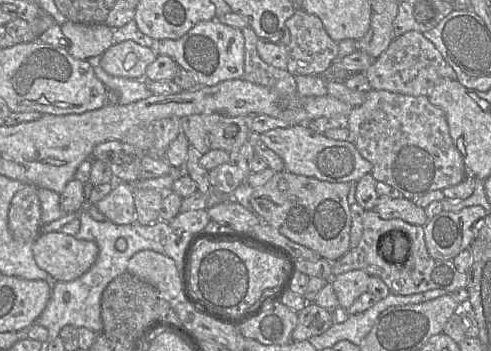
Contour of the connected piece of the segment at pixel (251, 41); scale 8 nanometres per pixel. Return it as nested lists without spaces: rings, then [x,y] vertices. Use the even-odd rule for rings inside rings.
[[[251,27],[242,30],[244,36],[244,74],[243,80],[271,88],[286,94],[298,94],[295,77],[265,63],[257,51],[258,37]]]

